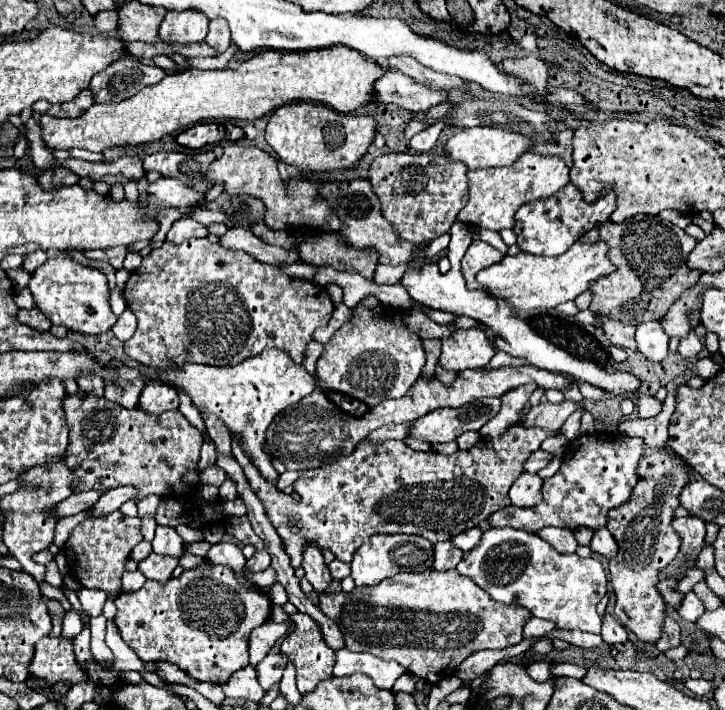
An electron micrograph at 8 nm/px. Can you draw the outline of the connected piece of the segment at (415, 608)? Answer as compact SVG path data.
M450 569L450 571L424 571L424 573L398 573L396 577L388 577L384 579L380 585L374 585L374 587L358 587L354 589L352 593L320 593L320 611L330 617L332 621L336 621L336 625L342 629L342 633L346 635L346 647L350 651L358 651L358 653L370 653L370 655L376 655L380 659L386 659L386 661L398 661L400 665L406 667L406 671L422 677L426 683L430 685L436 685L440 679L444 677L450 677L454 675L454 669L468 657L472 655L474 651L482 651L482 649L504 649L508 645L516 645L522 641L522 627L524 623L530 619L530 613L518 605L500 605L496 601L492 601L488 597L488 593L484 589L480 589L472 579L468 577L462 577L458 575L456 569Z

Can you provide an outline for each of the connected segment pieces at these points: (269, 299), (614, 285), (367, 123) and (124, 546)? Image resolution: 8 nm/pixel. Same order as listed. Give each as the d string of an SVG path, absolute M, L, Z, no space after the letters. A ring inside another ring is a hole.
M188 239L180 245L164 241L130 273L124 299L138 319L138 329L124 341L124 351L130 359L150 367L182 365L186 361L226 367L254 357L266 347L280 349L302 363L306 345L314 339L314 331L328 325L334 309L326 287L314 281L292 279L276 267L256 261L246 251L230 251L208 239Z
M640 215L640 219L630 217L622 223L606 221L596 225L580 237L584 243L604 241L608 245L608 259L616 265L616 271L604 275L590 285L592 303L590 311L602 323L604 317L624 321L628 325L640 325L646 321L660 321L668 307L696 281L700 281L700 271L692 271L686 265L688 253L696 247L696 239L684 229L658 215Z
M288 103L278 107L266 127L266 141L278 153L280 161L288 165L296 165L304 173L334 173L354 169L360 159L366 155L368 147L376 137L376 119L370 115L354 115L354 113L336 113L334 109L322 103Z
M116 511L106 517L84 519L78 527L74 527L66 541L66 557L74 579L88 589L100 589L116 597L122 591L122 575L126 571L126 561L130 559L130 551L140 541L142 533L138 517L126 517Z

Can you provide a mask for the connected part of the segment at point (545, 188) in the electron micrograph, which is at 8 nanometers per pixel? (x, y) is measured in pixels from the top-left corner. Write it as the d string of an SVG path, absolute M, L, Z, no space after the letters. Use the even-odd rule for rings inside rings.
M524 153L524 157L518 157L516 165L510 167L468 171L470 199L456 219L470 229L490 229L490 231L514 229L516 211L530 201L540 201L556 195L570 183L568 173L570 169L560 157L536 155L536 153Z

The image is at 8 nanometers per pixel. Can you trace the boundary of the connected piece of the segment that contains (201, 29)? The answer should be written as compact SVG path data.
M192 9L182 13L166 13L158 33L164 43L200 43L208 33L208 19Z

